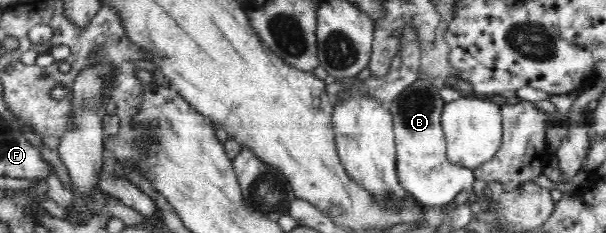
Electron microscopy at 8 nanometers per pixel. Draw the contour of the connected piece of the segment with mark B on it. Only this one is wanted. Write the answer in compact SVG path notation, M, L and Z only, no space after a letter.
M421 77L387 105L392 113L398 183L411 198L427 207L448 205L459 192L470 190L475 182L473 169L453 165L448 160L441 114L445 101L431 80Z

